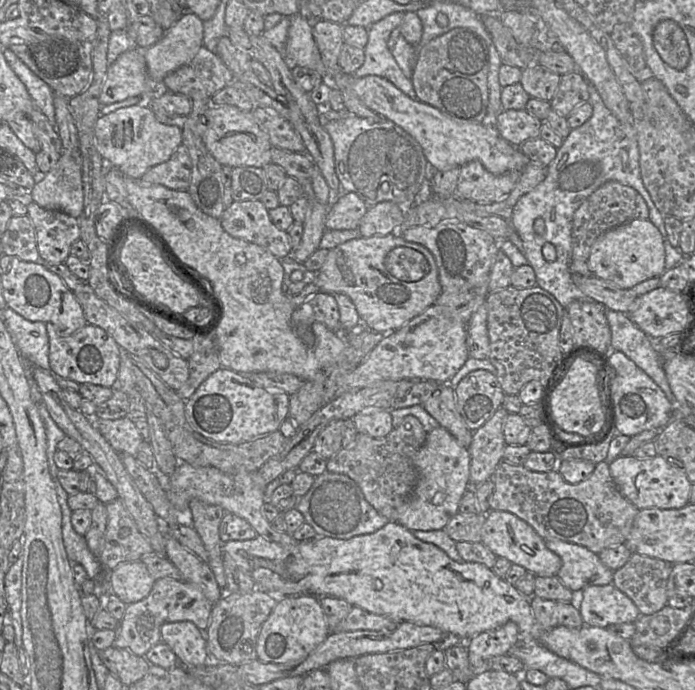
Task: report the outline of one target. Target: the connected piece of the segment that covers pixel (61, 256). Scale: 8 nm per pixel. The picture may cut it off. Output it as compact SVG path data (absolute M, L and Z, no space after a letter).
M35 202L27 204L26 215L34 226L41 261L53 265L64 263L71 245L80 238L77 218L42 208Z

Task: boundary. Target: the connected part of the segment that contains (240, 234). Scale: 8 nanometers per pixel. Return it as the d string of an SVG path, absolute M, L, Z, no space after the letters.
M233 201L219 221L231 236L257 244L280 260L292 251L289 235L271 222L261 201Z

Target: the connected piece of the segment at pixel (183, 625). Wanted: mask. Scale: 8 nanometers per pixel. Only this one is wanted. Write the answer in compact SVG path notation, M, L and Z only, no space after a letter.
M190 621L163 624L161 642L172 649L182 666L206 664L209 651L205 632Z

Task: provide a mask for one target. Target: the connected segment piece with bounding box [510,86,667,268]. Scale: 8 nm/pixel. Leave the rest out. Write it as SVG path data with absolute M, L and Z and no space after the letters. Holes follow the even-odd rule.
M594 86L589 87L590 97L588 102L592 105L592 115L583 125L571 129L571 132L564 138L562 145L557 148L557 153L552 162L546 167L547 174L545 179L539 183L533 190L524 194L516 203L513 209L510 224L522 241L522 252L527 259L528 264L533 268L536 263L544 263L545 258L542 248L546 243L555 246L557 256L561 256L561 261L567 259L566 263L570 267L573 260L572 253L572 222L573 215L578 207L589 197L596 189L608 181L618 181L624 185L634 188L645 200L648 209L648 219L658 228L664 239L667 234L664 226L664 216L654 205L648 191L646 190L640 173L638 136L635 124L621 122L612 111L602 101L600 95ZM536 219L543 219L545 223L545 232L539 234L533 228Z

